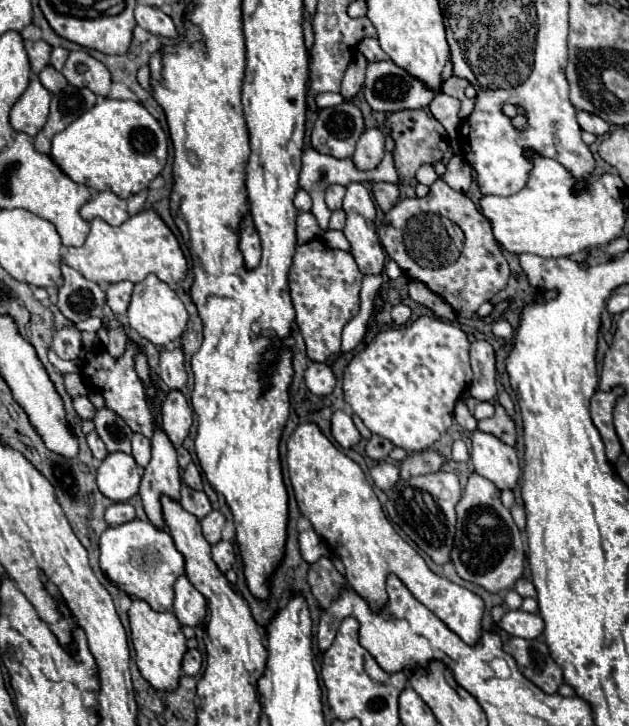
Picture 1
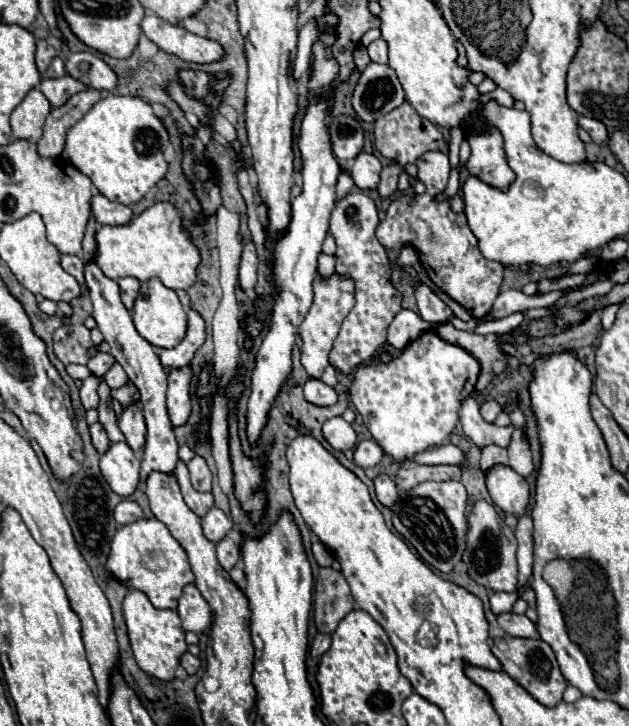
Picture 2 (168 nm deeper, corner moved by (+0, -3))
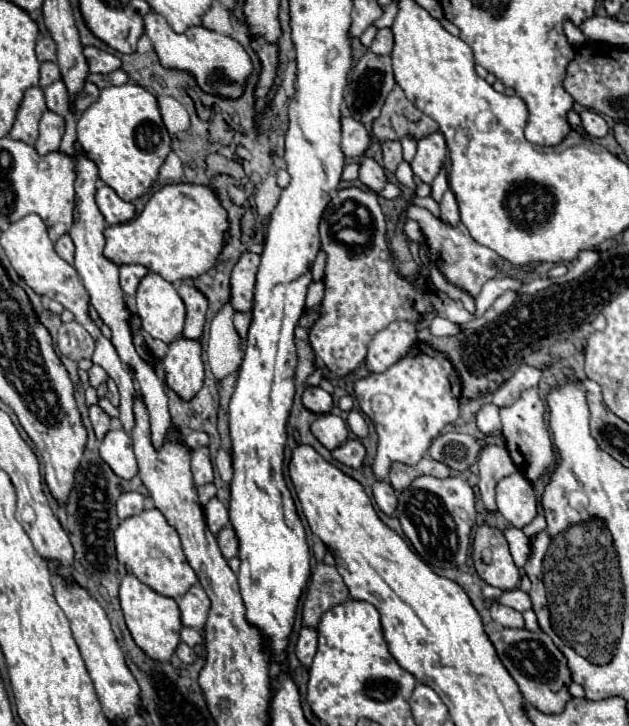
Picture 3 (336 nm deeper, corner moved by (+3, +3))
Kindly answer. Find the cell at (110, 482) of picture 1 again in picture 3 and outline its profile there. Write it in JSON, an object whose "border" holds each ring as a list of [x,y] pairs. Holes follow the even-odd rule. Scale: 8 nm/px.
{"border":[[[110,430],[100,444],[102,460],[124,480],[138,472],[136,456],[132,452],[132,438],[124,430]]]}

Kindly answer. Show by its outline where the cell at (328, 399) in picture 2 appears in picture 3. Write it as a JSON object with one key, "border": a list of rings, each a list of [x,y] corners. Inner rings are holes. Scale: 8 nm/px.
{"border":[[[308,386],[302,394],[302,404],[314,414],[328,414],[332,410],[332,396],[322,388]]]}

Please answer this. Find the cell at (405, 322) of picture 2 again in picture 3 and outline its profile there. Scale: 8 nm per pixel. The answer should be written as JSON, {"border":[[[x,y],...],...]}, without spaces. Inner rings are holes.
{"border":[[[392,322],[388,328],[380,330],[366,354],[368,372],[380,374],[396,364],[416,342],[416,326],[410,322]]]}

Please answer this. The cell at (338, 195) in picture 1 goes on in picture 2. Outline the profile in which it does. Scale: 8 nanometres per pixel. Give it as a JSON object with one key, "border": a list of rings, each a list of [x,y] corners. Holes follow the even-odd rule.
{"border":[[[341,174],[339,180],[337,180],[337,192],[335,192],[335,194],[337,194],[337,202],[339,202],[349,190],[353,190],[353,186],[355,186],[355,184],[353,184],[351,176],[349,176],[349,174]]]}

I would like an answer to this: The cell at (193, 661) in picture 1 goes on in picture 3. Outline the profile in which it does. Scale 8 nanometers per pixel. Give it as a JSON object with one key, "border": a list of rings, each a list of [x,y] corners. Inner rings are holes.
{"border":[[[184,642],[178,644],[178,648],[176,648],[176,656],[178,656],[184,664],[192,664],[192,662],[196,660],[196,652],[194,652],[188,644],[184,644]]]}

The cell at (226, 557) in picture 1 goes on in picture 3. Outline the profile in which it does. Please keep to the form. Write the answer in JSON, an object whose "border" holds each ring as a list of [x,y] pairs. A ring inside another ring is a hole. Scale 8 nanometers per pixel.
{"border":[[[226,526],[224,530],[218,532],[218,544],[220,544],[220,550],[222,550],[222,556],[228,560],[228,558],[234,558],[238,554],[238,542],[236,542],[236,532],[232,526]]]}

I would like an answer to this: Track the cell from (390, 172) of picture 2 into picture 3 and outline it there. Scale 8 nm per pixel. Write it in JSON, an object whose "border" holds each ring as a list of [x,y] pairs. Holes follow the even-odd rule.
{"border":[[[398,140],[392,142],[382,142],[382,152],[384,152],[384,168],[394,172],[396,166],[402,162],[402,146]]]}

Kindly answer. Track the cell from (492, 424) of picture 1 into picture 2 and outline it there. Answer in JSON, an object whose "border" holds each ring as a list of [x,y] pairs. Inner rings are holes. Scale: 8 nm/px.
{"border":[[[489,444],[489,446],[483,448],[481,470],[485,472],[485,470],[491,468],[493,464],[507,464],[507,448],[497,446],[497,444]]]}

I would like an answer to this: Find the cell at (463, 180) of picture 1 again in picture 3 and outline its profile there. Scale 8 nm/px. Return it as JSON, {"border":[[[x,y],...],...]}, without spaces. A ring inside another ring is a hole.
{"border":[[[448,190],[440,202],[440,210],[442,210],[442,220],[450,226],[456,226],[460,222],[460,212],[458,212],[458,202],[454,198],[454,194]]]}

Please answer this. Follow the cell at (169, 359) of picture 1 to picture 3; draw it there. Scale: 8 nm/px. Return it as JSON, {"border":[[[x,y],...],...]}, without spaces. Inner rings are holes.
{"border":[[[182,284],[178,288],[180,298],[186,306],[186,324],[184,324],[184,338],[198,340],[202,336],[204,324],[206,324],[206,312],[208,312],[208,300],[206,296],[192,284]]]}

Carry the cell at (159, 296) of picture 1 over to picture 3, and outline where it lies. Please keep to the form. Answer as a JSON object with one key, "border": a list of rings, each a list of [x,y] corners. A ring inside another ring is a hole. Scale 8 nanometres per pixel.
{"border":[[[150,272],[142,278],[138,292],[136,292],[136,308],[138,308],[138,316],[142,318],[144,332],[148,332],[152,338],[158,338],[158,340],[170,344],[182,334],[184,316],[186,316],[184,302],[178,296],[178,292],[174,290],[174,286],[168,280],[164,280],[160,274]]]}

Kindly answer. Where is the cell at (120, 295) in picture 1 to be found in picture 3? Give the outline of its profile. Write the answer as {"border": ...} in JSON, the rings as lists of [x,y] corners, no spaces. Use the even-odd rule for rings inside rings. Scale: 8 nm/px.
{"border":[[[134,264],[134,266],[120,266],[120,286],[128,298],[136,294],[138,282],[148,274],[148,268]]]}

